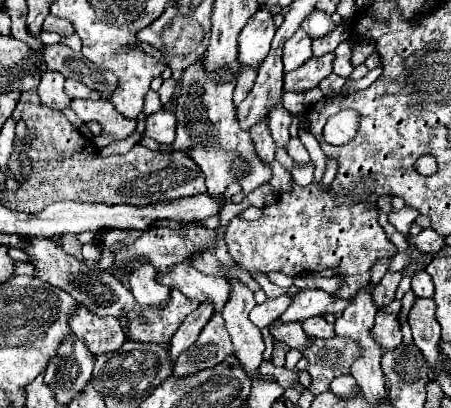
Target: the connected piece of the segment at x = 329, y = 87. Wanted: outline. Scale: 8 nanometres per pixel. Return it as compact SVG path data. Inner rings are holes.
M332 72L328 77L320 82L319 88L326 97L332 97L341 93L345 83L345 78L342 78Z

